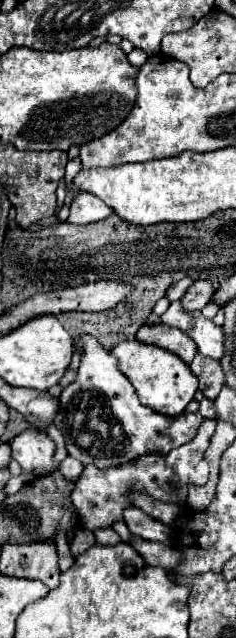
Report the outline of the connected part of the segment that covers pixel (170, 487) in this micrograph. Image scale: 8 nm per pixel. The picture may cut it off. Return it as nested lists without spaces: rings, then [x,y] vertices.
[[[205,419],[203,425],[199,427],[199,433],[195,435],[193,441],[173,449],[167,457],[163,455],[143,455],[139,461],[133,461],[131,465],[123,467],[111,467],[111,469],[97,469],[95,465],[87,465],[81,479],[75,481],[75,489],[71,493],[71,501],[75,509],[79,511],[79,519],[83,521],[85,529],[99,529],[99,527],[109,527],[115,519],[121,519],[121,513],[125,507],[131,503],[127,501],[125,493],[149,493],[151,497],[165,501],[165,503],[177,503],[187,495],[187,485],[205,485],[209,467],[207,461],[203,459],[205,449],[209,447],[211,435],[215,431],[217,421],[215,419]]]

